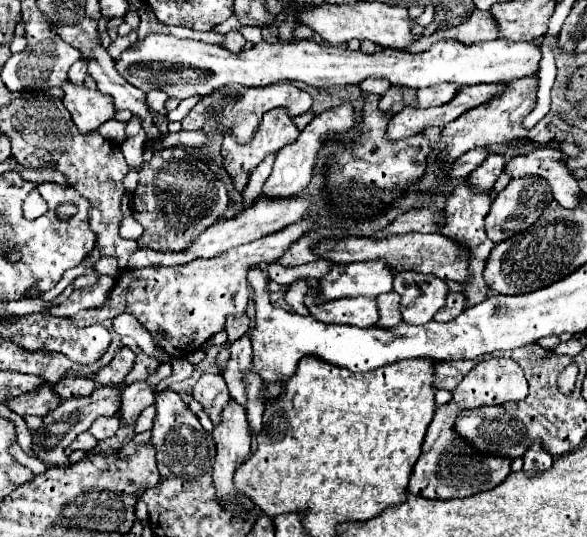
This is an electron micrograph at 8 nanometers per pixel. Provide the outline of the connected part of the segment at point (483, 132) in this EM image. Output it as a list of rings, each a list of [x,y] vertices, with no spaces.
[[[527,76],[527,78],[521,78],[521,80],[507,82],[505,92],[501,96],[497,96],[493,102],[477,106],[477,108],[469,110],[467,114],[461,114],[455,122],[449,122],[447,126],[443,126],[441,140],[437,144],[433,144],[431,152],[427,154],[427,170],[417,184],[417,190],[425,196],[447,194],[449,192],[449,186],[447,186],[449,170],[461,154],[465,154],[467,150],[473,150],[477,146],[489,146],[489,144],[511,142],[511,140],[517,140],[517,138],[527,138],[529,130],[523,130],[521,122],[535,108],[537,80],[539,80],[537,76]]]

